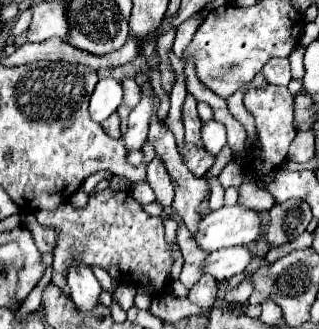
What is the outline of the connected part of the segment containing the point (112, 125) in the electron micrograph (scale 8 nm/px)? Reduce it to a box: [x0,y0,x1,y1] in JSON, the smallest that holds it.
[101,113,121,139]

